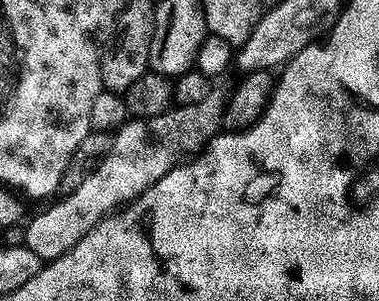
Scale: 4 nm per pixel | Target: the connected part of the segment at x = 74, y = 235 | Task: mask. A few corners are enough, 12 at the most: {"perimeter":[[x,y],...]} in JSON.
{"perimeter":[[223,96],[132,117],[28,224],[59,258],[220,133]]}

